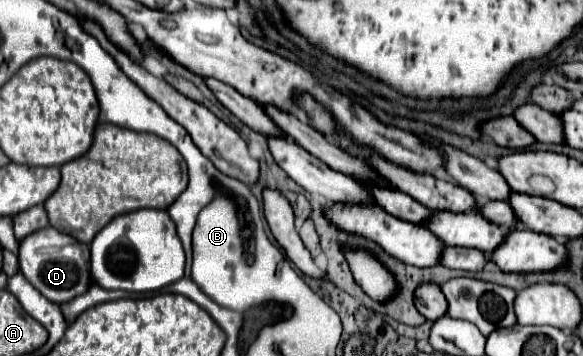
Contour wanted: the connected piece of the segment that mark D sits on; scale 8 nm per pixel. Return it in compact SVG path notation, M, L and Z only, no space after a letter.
M53 227L41 229L21 241L19 247L19 267L27 281L49 301L67 303L77 295L83 295L91 287L89 273L89 245L73 239L67 233L61 233Z

